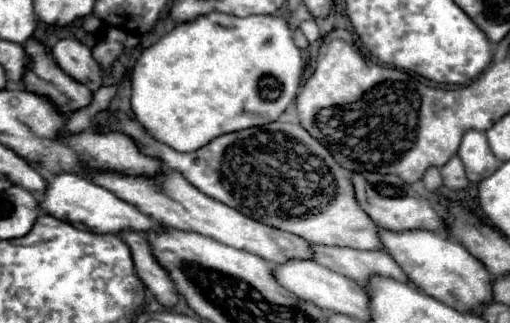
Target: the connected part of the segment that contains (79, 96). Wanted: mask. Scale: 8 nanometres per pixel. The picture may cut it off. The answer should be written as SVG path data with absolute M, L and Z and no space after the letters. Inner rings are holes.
M30 36L22 46L26 46L26 50L30 50L30 58L34 58L34 66L30 66L30 70L26 70L26 78L22 78L28 92L50 98L62 114L70 114L92 102L92 92L78 80L70 78L54 62L52 54L40 40Z

